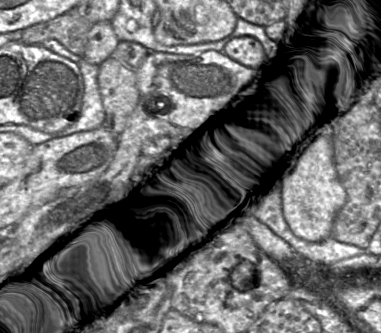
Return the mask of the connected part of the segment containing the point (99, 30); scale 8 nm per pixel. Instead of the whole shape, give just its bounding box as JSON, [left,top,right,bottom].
[82,20,119,65]

